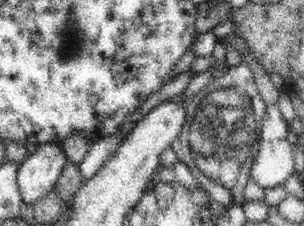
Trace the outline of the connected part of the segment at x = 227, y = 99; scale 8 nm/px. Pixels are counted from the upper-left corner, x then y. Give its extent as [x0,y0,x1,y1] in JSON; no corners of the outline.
[171,58,265,209]

